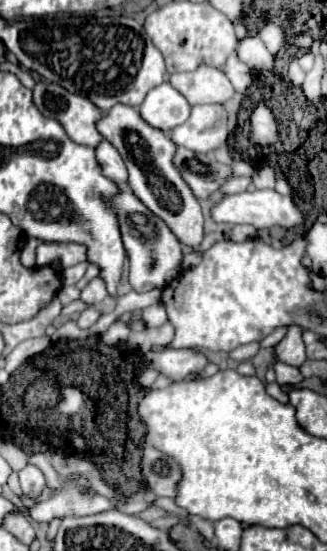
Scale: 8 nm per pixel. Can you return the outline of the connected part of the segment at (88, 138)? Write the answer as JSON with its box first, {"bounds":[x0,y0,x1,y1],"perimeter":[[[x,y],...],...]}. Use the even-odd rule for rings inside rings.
{"bounds":[33,79,103,147],"perimeter":[[[41,79],[33,87],[33,103],[45,117],[57,119],[71,141],[89,147],[97,147],[99,141],[103,141],[99,131],[95,131],[95,119],[99,119],[103,111],[89,99]]]}

